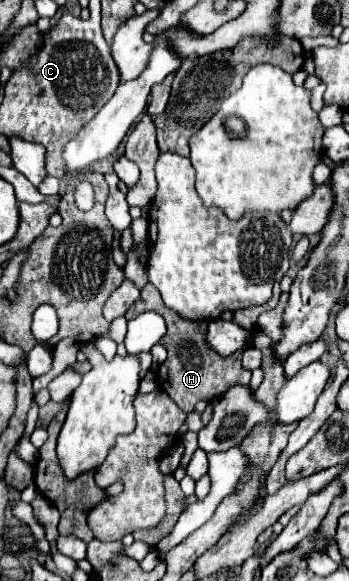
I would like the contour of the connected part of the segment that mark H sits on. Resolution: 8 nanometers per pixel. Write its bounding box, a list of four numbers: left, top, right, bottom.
[126,284,250,412]

